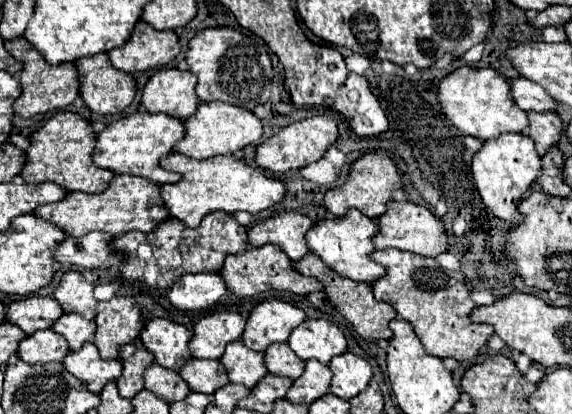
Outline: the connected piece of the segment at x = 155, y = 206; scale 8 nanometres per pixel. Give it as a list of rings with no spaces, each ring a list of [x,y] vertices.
[[[117,174],[111,186],[101,194],[85,194],[85,192],[69,192],[65,200],[55,204],[43,204],[35,210],[35,216],[57,224],[69,236],[85,236],[87,232],[99,230],[109,234],[127,234],[133,230],[151,232],[165,218],[171,218],[161,198],[161,184],[155,184],[145,178]]]

